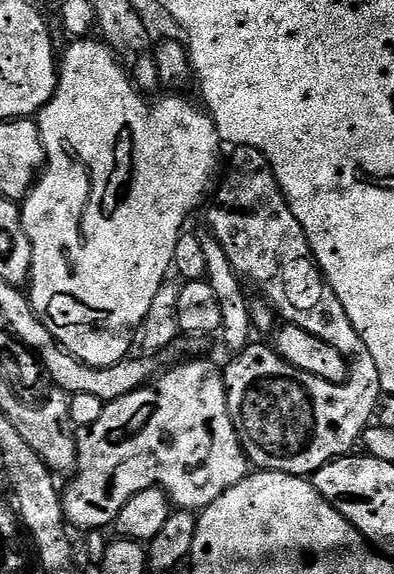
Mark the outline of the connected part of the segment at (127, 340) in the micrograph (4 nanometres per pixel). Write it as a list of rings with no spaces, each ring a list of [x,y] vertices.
[[[77,38],[70,43],[73,45],[66,50],[65,57],[62,55],[59,60],[57,89],[53,99],[36,117],[35,123],[41,130],[41,141],[45,147],[45,167],[21,204],[21,221],[27,230],[27,238],[31,238],[33,251],[33,266],[27,285],[27,295],[29,303],[33,305],[33,311],[51,330],[54,338],[61,341],[63,347],[68,348],[72,356],[78,356],[84,364],[102,368],[117,364],[130,355],[129,347],[133,344],[133,331],[136,333],[142,327],[155,294],[159,293],[159,288],[167,281],[170,275],[168,272],[173,268],[175,242],[179,242],[181,233],[186,231],[185,219],[188,218],[189,212],[195,211],[201,203],[202,205],[206,203],[218,179],[217,163],[221,160],[223,141],[208,111],[201,106],[196,108],[191,101],[184,100],[181,94],[169,94],[173,96],[165,96],[162,100],[149,105],[141,97],[144,95],[134,84],[126,65],[119,62],[117,53],[100,39],[97,39],[98,41],[93,39]]]

